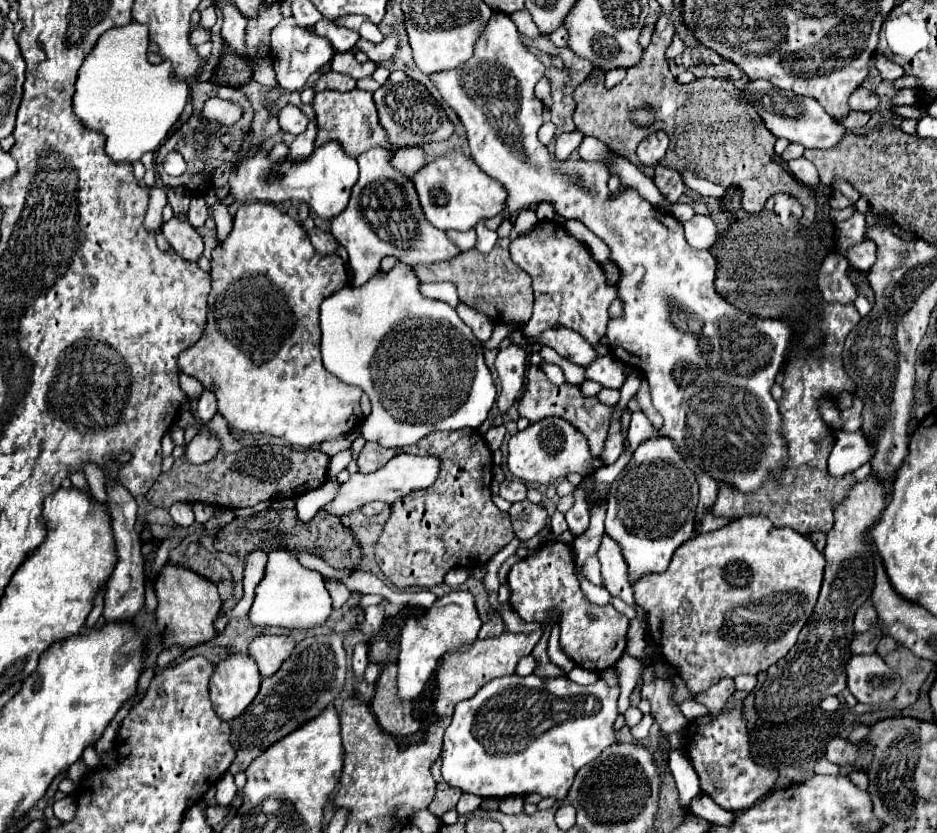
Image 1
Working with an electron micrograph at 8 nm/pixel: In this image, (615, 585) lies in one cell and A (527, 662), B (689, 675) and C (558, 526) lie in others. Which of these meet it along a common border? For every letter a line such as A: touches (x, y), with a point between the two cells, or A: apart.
A: apart
B: touches (638, 604)
C: apart

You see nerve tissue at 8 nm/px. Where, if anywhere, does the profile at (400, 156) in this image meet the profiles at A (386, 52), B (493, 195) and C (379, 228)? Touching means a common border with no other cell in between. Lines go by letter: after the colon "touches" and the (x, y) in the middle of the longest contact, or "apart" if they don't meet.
A: apart
B: touches (420, 168)
C: touches (396, 167)

